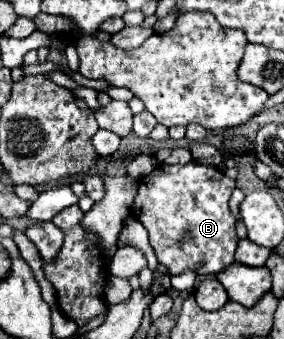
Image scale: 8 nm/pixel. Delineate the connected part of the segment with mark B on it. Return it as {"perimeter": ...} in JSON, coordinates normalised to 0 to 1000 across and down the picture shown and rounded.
{"perimeter":[[[690,478],[648,490],[563,490],[493,531],[465,625],[521,678],[549,761],[599,796],[599,808],[634,808],[669,791],[704,814],[739,814],[824,773],[824,743],[845,708],[831,696],[831,643],[803,614],[824,555],[824,531],[782,513],[761,490]]]}

